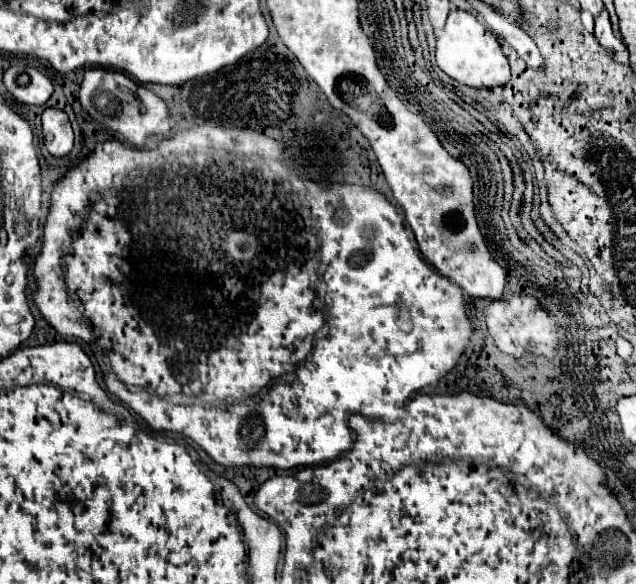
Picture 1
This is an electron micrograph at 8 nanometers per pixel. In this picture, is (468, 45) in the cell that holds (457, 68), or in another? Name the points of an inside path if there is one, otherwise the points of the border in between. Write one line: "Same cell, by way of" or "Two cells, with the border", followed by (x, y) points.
Same cell, by way of (457, 57)

